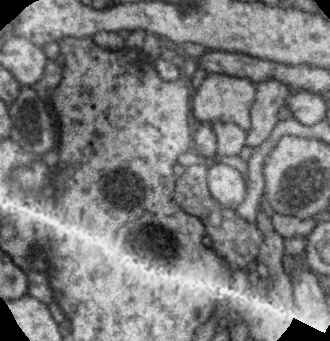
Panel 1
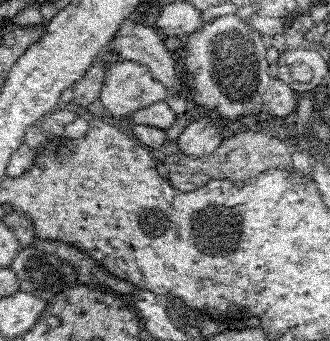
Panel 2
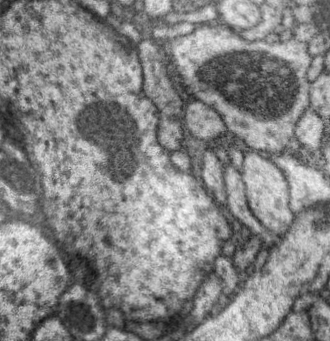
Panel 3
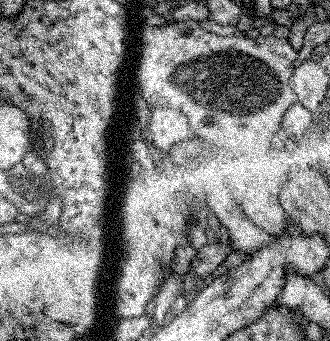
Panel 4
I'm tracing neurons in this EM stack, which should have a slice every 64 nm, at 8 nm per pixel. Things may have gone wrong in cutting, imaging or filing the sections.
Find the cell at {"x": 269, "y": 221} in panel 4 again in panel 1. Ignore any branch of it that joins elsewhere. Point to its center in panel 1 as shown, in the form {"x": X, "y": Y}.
{"x": 220, "y": 97}

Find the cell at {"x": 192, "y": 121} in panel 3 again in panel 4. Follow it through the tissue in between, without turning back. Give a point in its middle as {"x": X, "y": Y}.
{"x": 168, "y": 127}

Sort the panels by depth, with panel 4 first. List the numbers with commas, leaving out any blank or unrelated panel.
4, 3, 2, 1

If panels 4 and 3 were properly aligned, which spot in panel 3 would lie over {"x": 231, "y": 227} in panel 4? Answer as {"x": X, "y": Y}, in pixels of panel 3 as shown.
{"x": 250, "y": 233}

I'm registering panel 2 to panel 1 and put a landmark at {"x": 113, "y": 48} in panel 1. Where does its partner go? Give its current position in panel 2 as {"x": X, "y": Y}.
{"x": 30, "y": 156}

